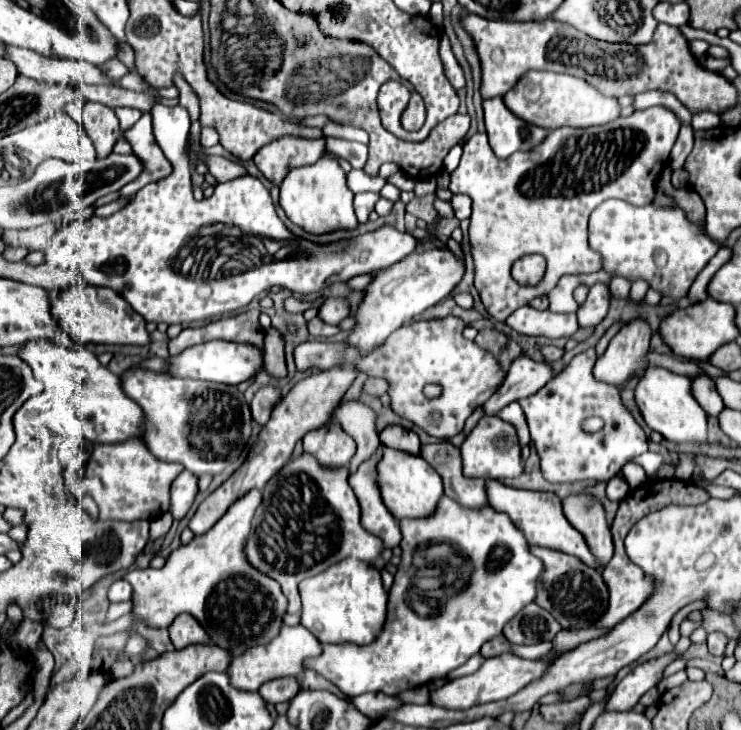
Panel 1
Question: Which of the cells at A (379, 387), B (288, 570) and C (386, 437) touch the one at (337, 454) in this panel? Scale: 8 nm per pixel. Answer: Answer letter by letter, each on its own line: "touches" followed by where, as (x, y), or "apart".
A: apart
B: touches (320, 462)
C: apart

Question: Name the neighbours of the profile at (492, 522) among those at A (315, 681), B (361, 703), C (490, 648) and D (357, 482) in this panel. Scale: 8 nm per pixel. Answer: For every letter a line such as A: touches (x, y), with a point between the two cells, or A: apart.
A: touches (316, 672)
B: touches (373, 691)
C: touches (489, 640)
D: touches (400, 532)

